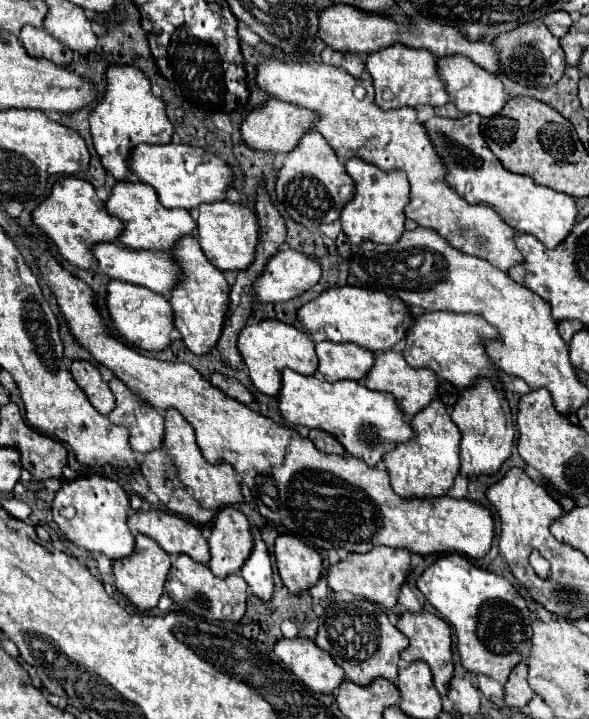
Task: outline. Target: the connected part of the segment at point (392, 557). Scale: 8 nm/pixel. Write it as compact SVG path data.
M378 546L378 548L372 548L368 554L350 554L346 560L330 566L326 580L334 592L352 592L352 594L362 596L384 608L392 608L398 602L402 584L406 582L408 574L412 572L410 558L412 558L412 554L406 550Z

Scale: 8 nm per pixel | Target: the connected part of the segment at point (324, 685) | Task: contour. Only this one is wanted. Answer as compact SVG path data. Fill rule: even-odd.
M282 638L274 652L314 692L332 694L344 680L344 670L308 638Z

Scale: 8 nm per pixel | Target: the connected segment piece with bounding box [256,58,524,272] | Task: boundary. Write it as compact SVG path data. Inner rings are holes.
M264 60L258 66L256 84L274 98L318 112L320 120L314 128L328 140L342 162L362 158L384 172L404 170L410 182L406 216L418 226L436 230L452 248L488 260L502 272L524 262L514 244L516 230L512 230L512 226L508 226L490 206L468 204L448 186L446 166L436 154L424 124L418 122L414 108L382 110L374 102L374 86L370 80L354 78L342 68L332 68L322 62ZM361 86L366 90L359 90Z

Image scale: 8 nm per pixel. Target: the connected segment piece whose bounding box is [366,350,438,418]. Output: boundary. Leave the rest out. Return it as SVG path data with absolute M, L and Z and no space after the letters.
M386 350L384 354L376 356L376 364L374 368L368 372L366 376L366 386L370 390L378 390L378 392L390 392L396 396L400 408L404 410L406 418L412 418L416 416L422 408L426 408L432 398L436 396L436 390L438 390L438 376L432 374L428 368L412 368L406 364L404 360L404 354L398 352L398 350Z

